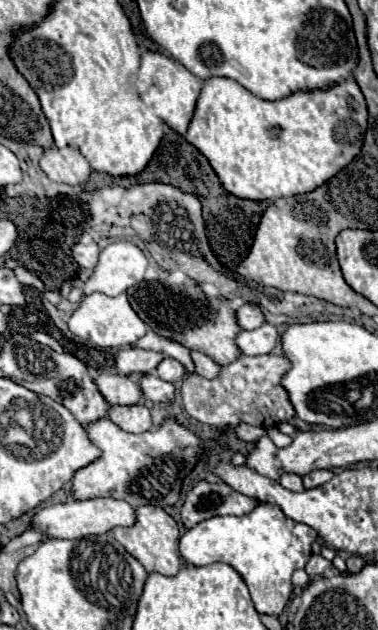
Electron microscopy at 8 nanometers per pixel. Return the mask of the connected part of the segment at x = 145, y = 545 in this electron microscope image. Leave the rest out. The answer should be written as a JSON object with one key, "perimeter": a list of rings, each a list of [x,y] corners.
{"perimeter":[[[154,505],[136,507],[136,523],[130,527],[114,527],[112,529],[114,539],[134,557],[138,559],[148,573],[160,573],[160,575],[176,575],[180,569],[180,557],[178,557],[178,525],[176,521],[162,509]]]}

